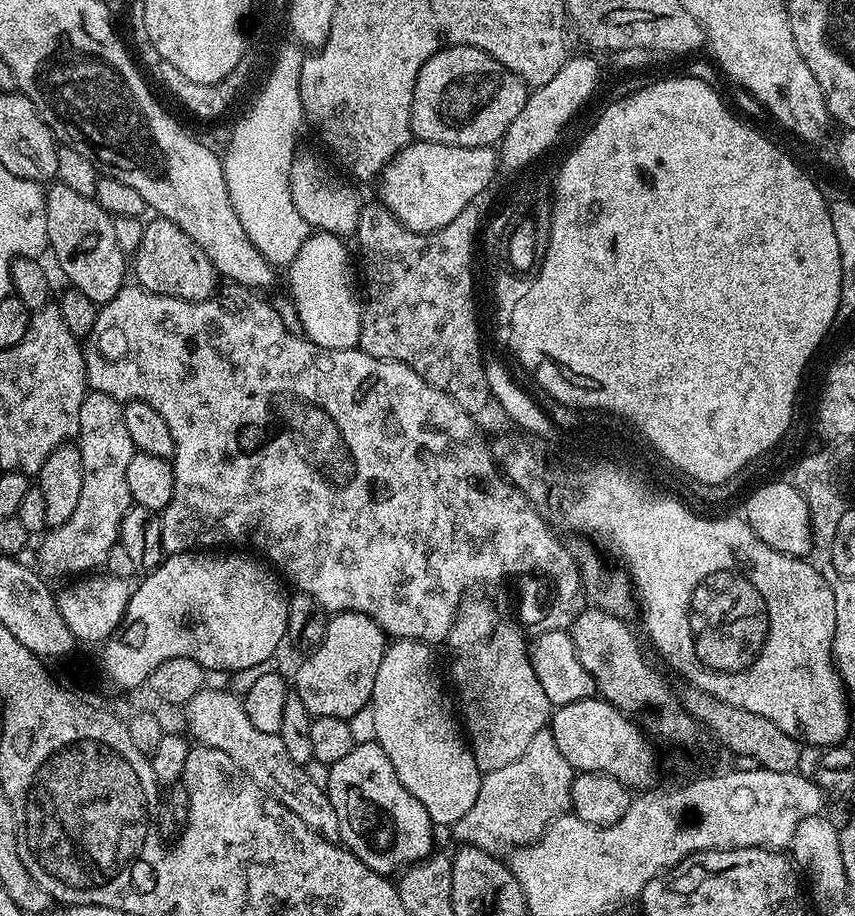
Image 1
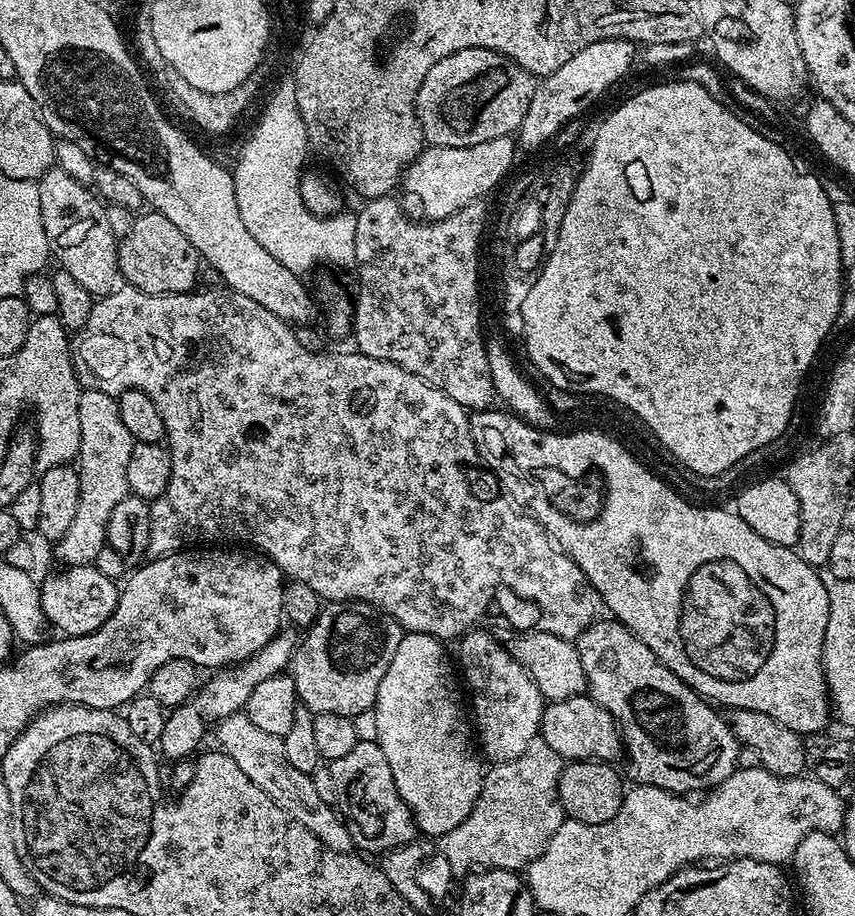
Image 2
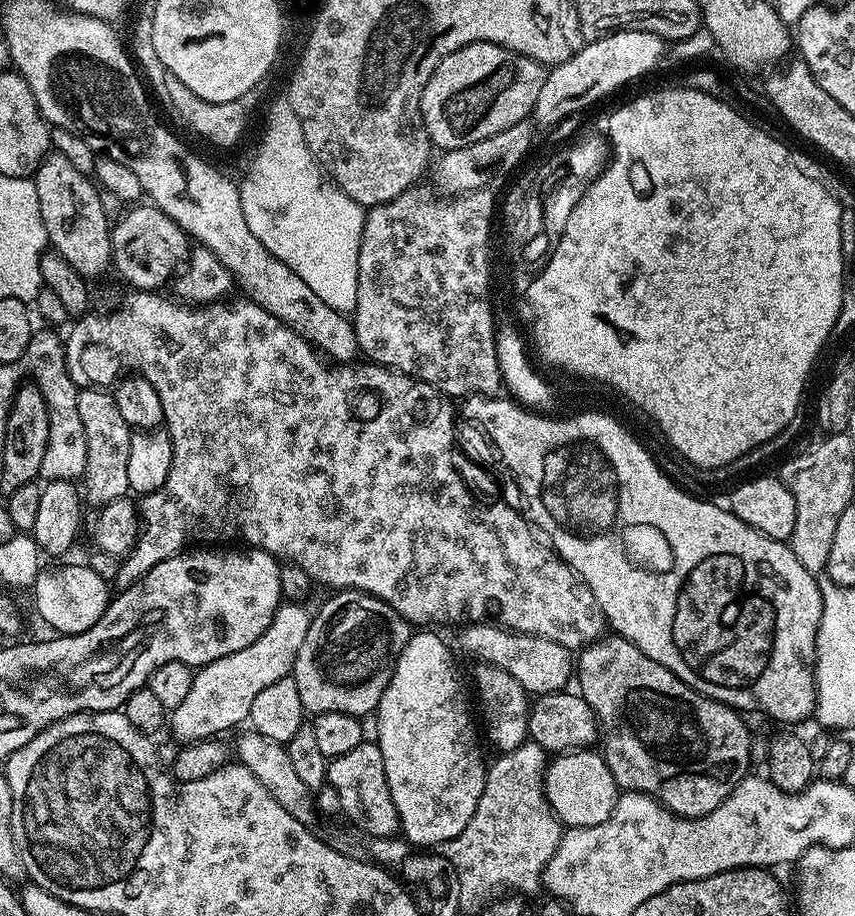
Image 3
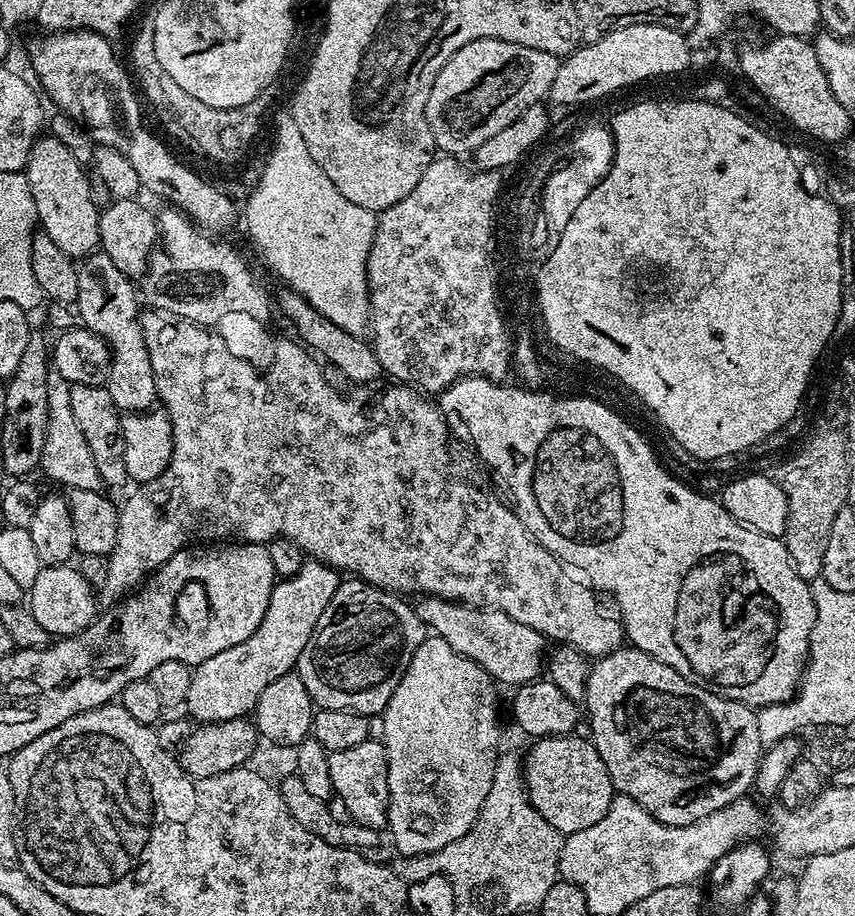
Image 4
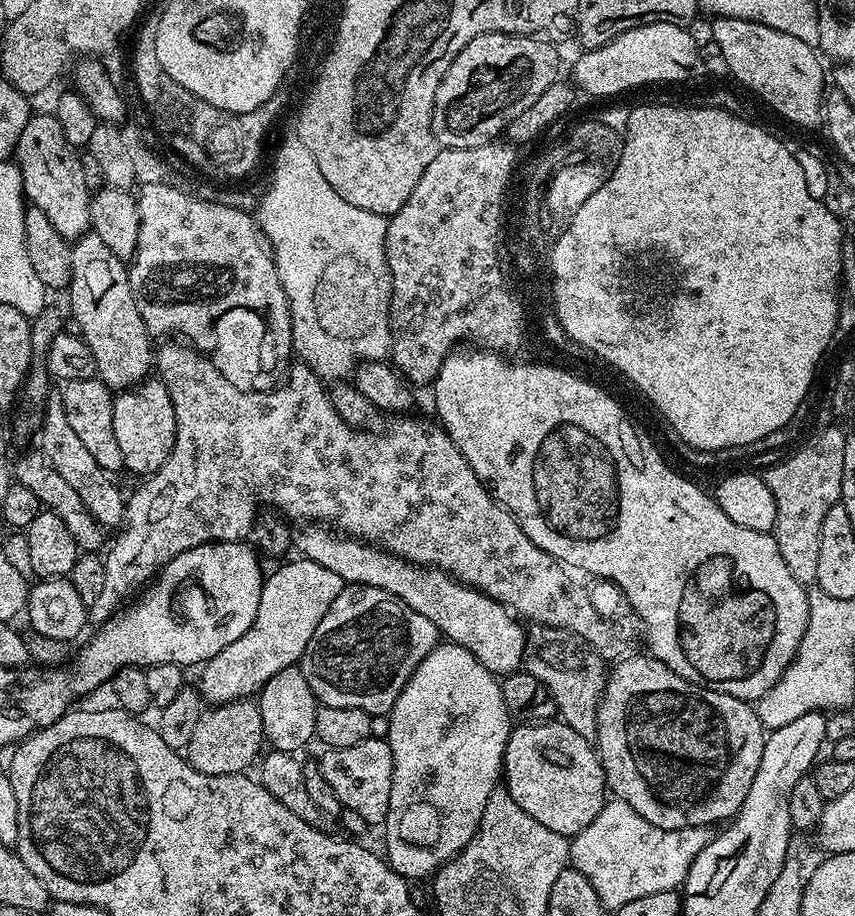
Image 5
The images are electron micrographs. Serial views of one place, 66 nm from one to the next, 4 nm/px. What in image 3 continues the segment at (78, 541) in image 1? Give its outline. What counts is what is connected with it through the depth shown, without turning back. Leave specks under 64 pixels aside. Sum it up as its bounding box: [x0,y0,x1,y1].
[78,386,133,506]

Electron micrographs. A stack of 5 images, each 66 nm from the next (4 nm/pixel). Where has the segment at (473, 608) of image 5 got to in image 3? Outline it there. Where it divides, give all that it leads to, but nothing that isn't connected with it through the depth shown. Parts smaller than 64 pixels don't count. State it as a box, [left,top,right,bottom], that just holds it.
[459,622,573,696]

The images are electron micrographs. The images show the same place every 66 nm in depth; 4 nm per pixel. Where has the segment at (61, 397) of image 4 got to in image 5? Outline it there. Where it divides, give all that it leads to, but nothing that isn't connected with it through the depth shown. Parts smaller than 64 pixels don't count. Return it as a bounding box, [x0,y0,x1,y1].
[42,395,126,530]

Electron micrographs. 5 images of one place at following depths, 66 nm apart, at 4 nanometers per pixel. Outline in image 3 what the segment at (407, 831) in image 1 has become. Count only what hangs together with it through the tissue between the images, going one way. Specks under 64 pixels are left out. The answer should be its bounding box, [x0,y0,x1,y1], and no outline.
[327,742,400,837]

